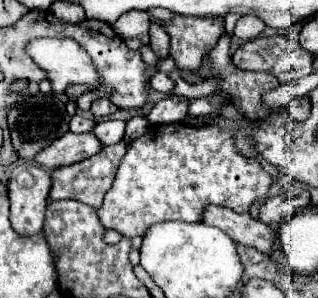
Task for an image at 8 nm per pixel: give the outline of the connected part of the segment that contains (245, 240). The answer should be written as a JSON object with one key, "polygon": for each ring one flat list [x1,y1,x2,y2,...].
{"polygon":[[207,206,203,222,223,230,231,240,243,246,251,246,263,254,271,254,273,238,269,236,269,226,251,214,237,214,223,206]]}

